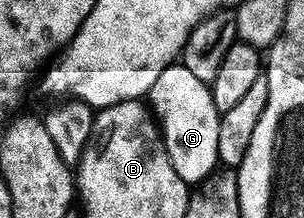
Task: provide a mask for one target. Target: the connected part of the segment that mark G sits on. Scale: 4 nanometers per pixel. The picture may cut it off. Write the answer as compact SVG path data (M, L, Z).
M171 64L156 76L148 95L148 106L161 131L166 144L166 154L172 168L187 184L197 184L208 175L215 173L218 160L218 120L220 112L216 108L210 86L201 82L195 74L181 64Z

